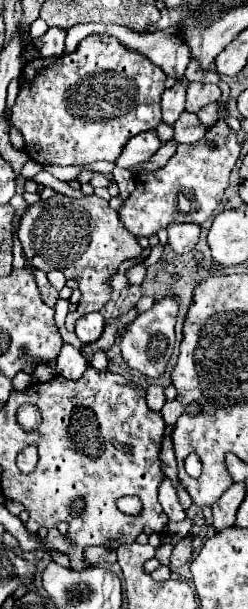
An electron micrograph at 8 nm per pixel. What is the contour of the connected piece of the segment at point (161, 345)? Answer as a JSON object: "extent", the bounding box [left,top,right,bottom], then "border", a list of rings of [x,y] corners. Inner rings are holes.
{"extent":[121,297,177,379],"border":[[[165,297],[161,301],[155,301],[155,305],[149,311],[141,313],[127,327],[125,335],[121,335],[121,355],[125,363],[147,377],[153,377],[153,379],[161,377],[175,349],[175,319],[177,319],[175,297]]]}

